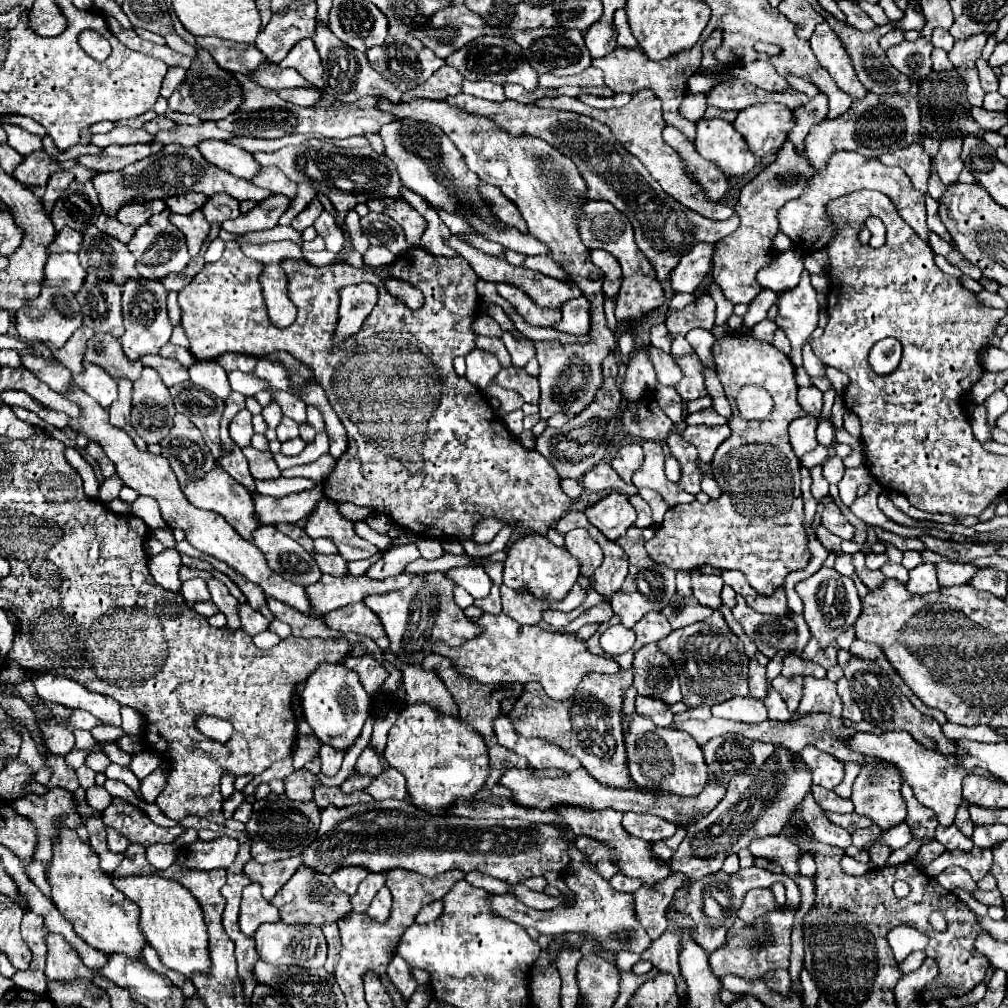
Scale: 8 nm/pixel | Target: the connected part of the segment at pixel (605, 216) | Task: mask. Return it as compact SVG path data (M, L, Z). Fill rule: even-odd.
M585 201L585 205L579 211L579 229L581 229L581 241L585 243L585 247L597 247L597 249L609 251L613 257L617 257L623 269L623 283L615 299L615 317L619 323L639 321L643 315L663 305L665 297L663 297L661 283L657 281L649 259L641 255L641 251L637 251L637 245L633 239L633 227L621 211L617 211L611 203L605 203L605 201Z

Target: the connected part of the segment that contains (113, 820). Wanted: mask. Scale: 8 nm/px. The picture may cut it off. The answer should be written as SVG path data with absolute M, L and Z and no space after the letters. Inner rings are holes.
M113 799L107 811L103 811L103 823L121 831L121 835L125 835L131 843L141 843L145 847L155 843L175 843L175 837L183 831L181 827L163 829L155 825L139 807L121 799Z

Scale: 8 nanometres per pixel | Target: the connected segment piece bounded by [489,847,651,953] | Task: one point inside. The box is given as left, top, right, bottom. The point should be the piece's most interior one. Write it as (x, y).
(612, 920)

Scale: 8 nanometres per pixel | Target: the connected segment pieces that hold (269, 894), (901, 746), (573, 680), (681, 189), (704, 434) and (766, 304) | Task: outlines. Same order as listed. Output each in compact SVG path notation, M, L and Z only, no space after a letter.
M301 857L281 859L281 861L267 863L267 865L261 865L257 861L249 861L243 867L243 871L251 881L255 881L263 887L265 899L271 901L275 897L275 893L287 883L287 879L291 879L291 875L295 873L295 869L299 865L301 865Z
M907 731L883 733L881 737L871 735L871 733L855 733L847 743L857 753L863 753L869 757L879 757L883 761L897 765L901 769L905 781L911 785L917 801L935 811L939 825L941 827L953 825L957 807L961 805L961 781L963 781L963 777L969 775L969 771L965 771L959 765L955 755L941 755L937 751L925 749Z
M485 613L477 623L485 629L479 637L467 641L463 647L449 647L439 643L433 647L435 653L451 659L453 669L469 679L479 683L499 685L499 683L529 683L537 681L551 699L569 699L579 687L581 679L589 671L597 673L615 673L619 665L613 659L591 655L585 647L585 641L579 641L569 633L547 633L537 625L519 625L513 623L507 615L489 615Z
M647 89L647 91L633 93L631 103L627 103L625 107L619 107L619 109L593 109L593 107L581 103L575 97L545 97L545 99L539 99L537 105L539 107L561 109L561 111L573 111L573 113L587 115L587 117L593 117L593 119L605 123L611 129L611 133L615 135L615 139L631 155L635 155L645 165L645 169L651 173L651 177L661 185L661 189L669 197L681 201L685 207L689 207L691 211L697 211L699 215L703 215L707 219L715 219L717 221L717 219L729 219L733 215L733 209L731 207L727 207L723 203L709 203L709 199L703 193L703 189L685 175L685 169L681 167L681 159L677 157L677 153L671 147L667 147L665 141L661 139L661 131L663 131L663 127L667 123L661 117L661 101L653 95L653 91Z
M695 425L687 427L683 431L683 439L697 447L699 451L699 461L701 463L711 463L715 449L731 435L731 429L727 425L717 425L717 427L707 427L707 425Z
M763 289L763 291L753 299L753 303L749 305L747 315L743 317L743 325L751 329L751 327L757 325L759 321L763 321L763 319L767 317L769 307L775 303L775 299L777 299L777 293L773 293L771 289Z

